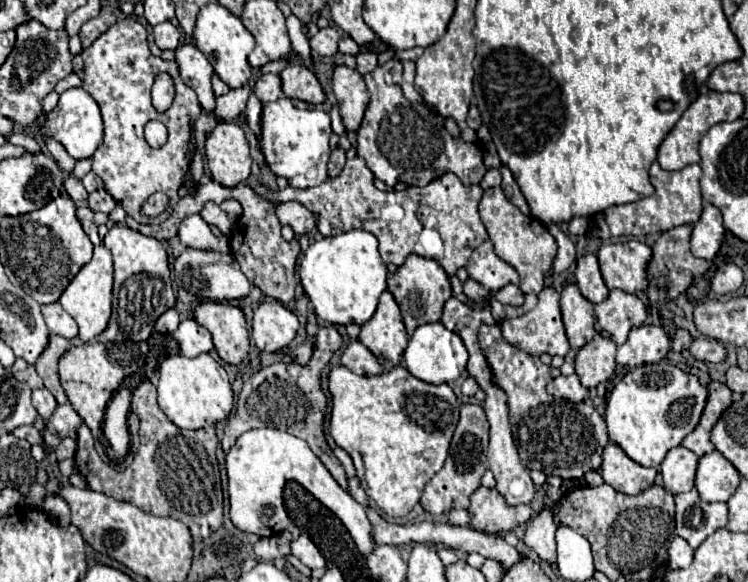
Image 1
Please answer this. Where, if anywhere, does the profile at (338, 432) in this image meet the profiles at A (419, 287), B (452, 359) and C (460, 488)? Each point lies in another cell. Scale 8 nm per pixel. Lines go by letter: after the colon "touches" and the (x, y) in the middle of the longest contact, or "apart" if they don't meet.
A: apart
B: touches (422, 379)
C: touches (446, 456)

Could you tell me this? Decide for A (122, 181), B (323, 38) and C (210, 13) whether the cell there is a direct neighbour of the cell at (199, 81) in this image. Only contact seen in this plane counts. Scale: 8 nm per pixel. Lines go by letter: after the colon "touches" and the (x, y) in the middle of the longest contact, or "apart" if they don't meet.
A: touches (187, 85)
B: apart
C: touches (204, 56)

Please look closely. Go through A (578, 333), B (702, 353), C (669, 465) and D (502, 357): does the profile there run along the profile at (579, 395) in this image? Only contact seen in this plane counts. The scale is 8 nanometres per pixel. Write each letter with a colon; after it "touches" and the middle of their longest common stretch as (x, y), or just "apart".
A: apart
B: apart
C: apart
D: touches (561, 397)

